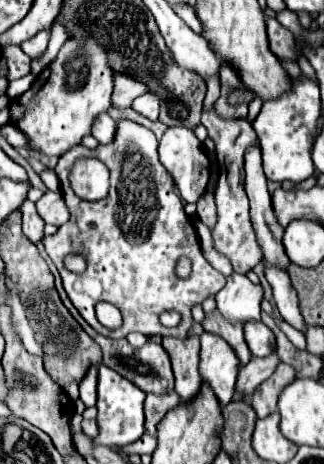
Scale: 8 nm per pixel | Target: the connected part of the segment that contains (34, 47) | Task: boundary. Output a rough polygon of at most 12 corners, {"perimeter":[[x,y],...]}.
{"perimeter":[[42,30],[20,44],[30,58],[44,54],[50,32]]}

